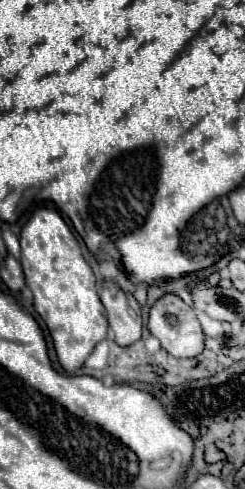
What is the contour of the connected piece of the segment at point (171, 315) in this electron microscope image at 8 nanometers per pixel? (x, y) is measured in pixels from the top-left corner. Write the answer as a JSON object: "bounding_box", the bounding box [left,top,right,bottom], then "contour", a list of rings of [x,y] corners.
{"bounding_box":[148,294,204,358],"contour":[[[174,294],[162,296],[150,308],[148,330],[176,358],[194,358],[204,350],[204,332],[196,312]]]}

